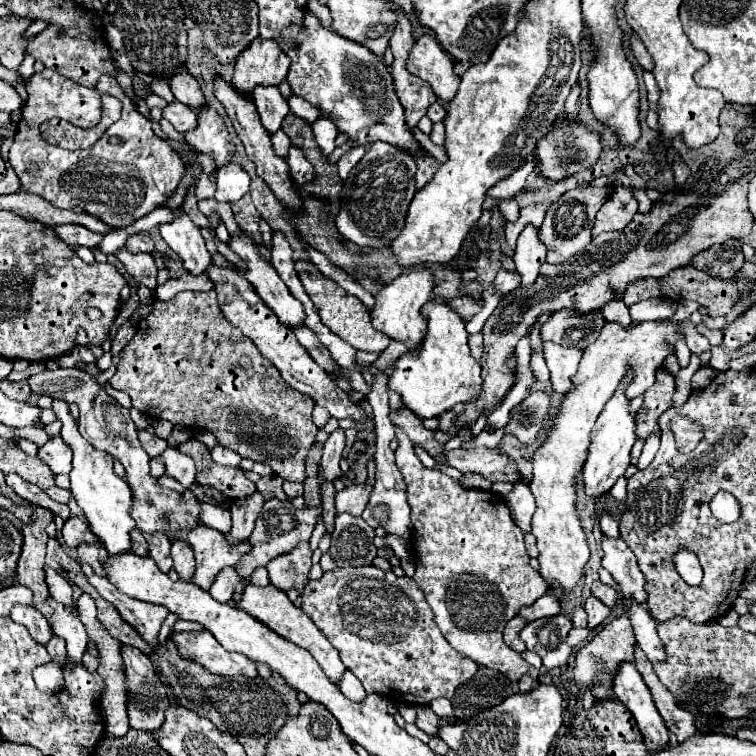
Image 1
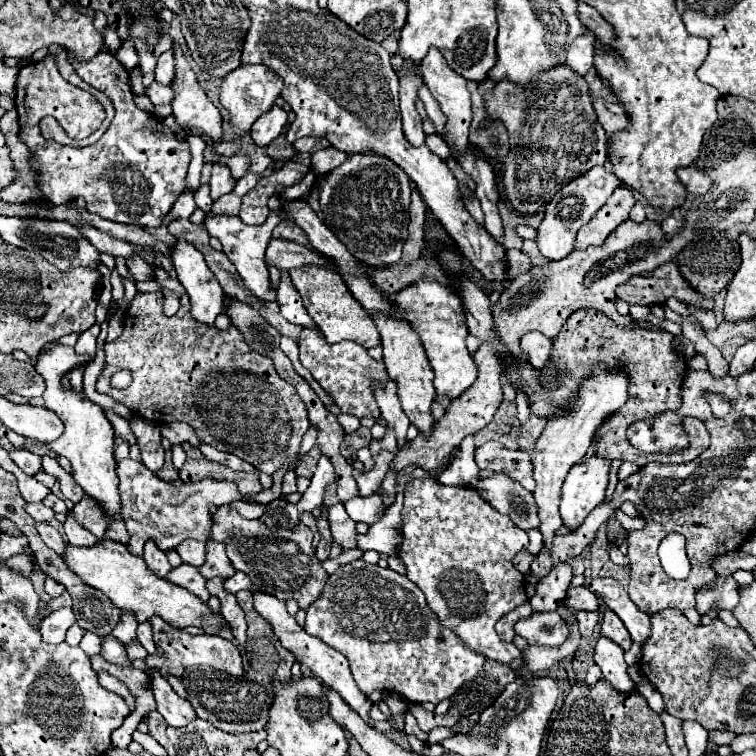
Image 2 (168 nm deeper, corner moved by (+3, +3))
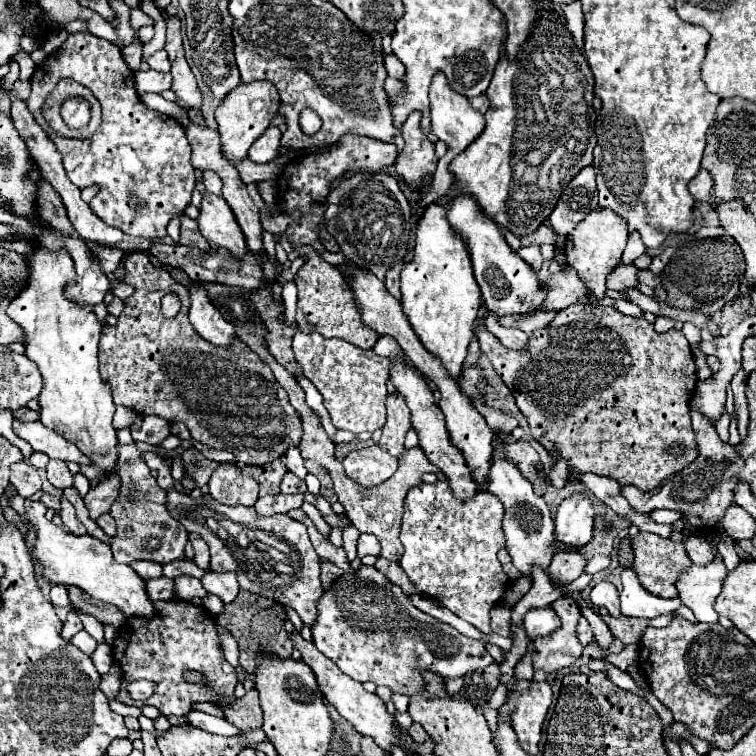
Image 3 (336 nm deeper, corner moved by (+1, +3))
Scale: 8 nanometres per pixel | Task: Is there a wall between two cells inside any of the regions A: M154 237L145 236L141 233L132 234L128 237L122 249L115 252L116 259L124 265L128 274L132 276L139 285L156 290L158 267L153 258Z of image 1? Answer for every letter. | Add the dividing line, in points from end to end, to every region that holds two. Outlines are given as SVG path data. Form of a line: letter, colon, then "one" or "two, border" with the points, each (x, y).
A: two, border (124, 247), (131, 252), (142, 251), (151, 254)

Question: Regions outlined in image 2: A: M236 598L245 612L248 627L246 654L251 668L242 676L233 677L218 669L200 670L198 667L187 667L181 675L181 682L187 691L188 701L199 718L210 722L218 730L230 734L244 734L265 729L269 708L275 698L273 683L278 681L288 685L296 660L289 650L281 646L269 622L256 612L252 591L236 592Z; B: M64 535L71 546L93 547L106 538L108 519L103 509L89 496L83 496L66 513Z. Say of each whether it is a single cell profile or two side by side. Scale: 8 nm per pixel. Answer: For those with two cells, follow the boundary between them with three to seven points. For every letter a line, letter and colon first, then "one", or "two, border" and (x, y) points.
A: one
B: two, border (70, 511), (78, 523), (91, 530), (100, 538)

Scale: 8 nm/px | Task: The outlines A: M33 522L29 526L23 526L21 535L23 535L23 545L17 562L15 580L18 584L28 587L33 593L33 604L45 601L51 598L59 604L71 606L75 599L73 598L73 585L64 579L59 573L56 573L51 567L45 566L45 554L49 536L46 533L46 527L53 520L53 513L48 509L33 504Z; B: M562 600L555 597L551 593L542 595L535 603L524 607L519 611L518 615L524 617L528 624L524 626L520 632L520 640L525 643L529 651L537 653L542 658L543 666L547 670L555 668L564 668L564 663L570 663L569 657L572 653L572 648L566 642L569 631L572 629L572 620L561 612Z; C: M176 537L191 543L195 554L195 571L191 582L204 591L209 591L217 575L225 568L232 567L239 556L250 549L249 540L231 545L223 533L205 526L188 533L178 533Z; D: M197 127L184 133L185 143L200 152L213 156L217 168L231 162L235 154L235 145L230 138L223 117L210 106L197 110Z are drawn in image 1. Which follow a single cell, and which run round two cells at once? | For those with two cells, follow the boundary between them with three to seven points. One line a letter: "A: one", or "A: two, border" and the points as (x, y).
A: two, border (45, 566), (44, 579), (50, 597)
B: two, border (560, 611), (558, 614), (543, 616), (528, 622)
C: one
D: one

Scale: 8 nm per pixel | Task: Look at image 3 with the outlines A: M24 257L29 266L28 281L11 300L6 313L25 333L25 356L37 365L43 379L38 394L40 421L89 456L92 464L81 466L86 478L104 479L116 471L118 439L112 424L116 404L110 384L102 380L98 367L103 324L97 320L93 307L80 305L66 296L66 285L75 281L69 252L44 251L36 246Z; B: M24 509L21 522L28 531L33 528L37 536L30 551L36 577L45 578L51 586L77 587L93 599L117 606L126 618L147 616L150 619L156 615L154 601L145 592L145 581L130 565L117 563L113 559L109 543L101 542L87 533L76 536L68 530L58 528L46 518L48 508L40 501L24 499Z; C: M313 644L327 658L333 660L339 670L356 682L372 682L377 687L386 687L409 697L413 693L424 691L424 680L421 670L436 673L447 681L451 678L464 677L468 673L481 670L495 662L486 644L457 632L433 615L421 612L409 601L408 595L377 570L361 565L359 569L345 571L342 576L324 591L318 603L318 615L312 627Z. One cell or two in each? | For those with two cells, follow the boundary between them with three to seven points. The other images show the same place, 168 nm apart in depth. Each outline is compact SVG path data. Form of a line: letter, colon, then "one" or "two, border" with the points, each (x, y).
A: one
B: one
C: one

